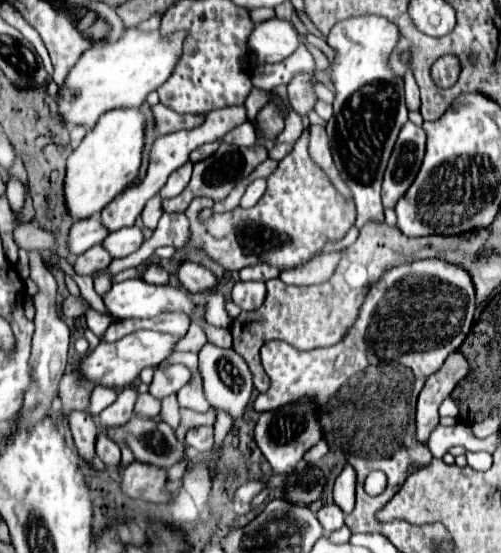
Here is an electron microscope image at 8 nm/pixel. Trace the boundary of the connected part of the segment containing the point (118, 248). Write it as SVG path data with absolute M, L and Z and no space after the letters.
M137 225L123 227L119 231L113 231L103 241L103 247L111 253L113 259L127 257L133 251L137 251L141 245L143 245L143 229L137 227Z

